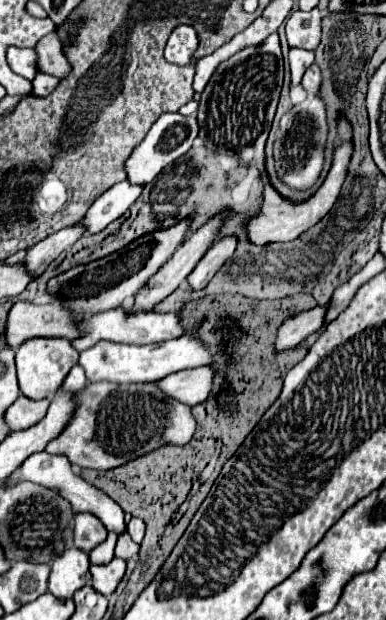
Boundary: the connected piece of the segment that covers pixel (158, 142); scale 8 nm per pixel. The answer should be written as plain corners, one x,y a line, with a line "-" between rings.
162,114
150,128
150,132
146,134
146,138
140,142
140,146
136,146
132,150
132,156
126,160
124,170
128,180
132,180
132,184
136,186
146,186
148,182
152,182
168,164
172,164
174,160
178,160
180,156
184,156
194,138
198,134
198,122
194,116
182,116
182,114

